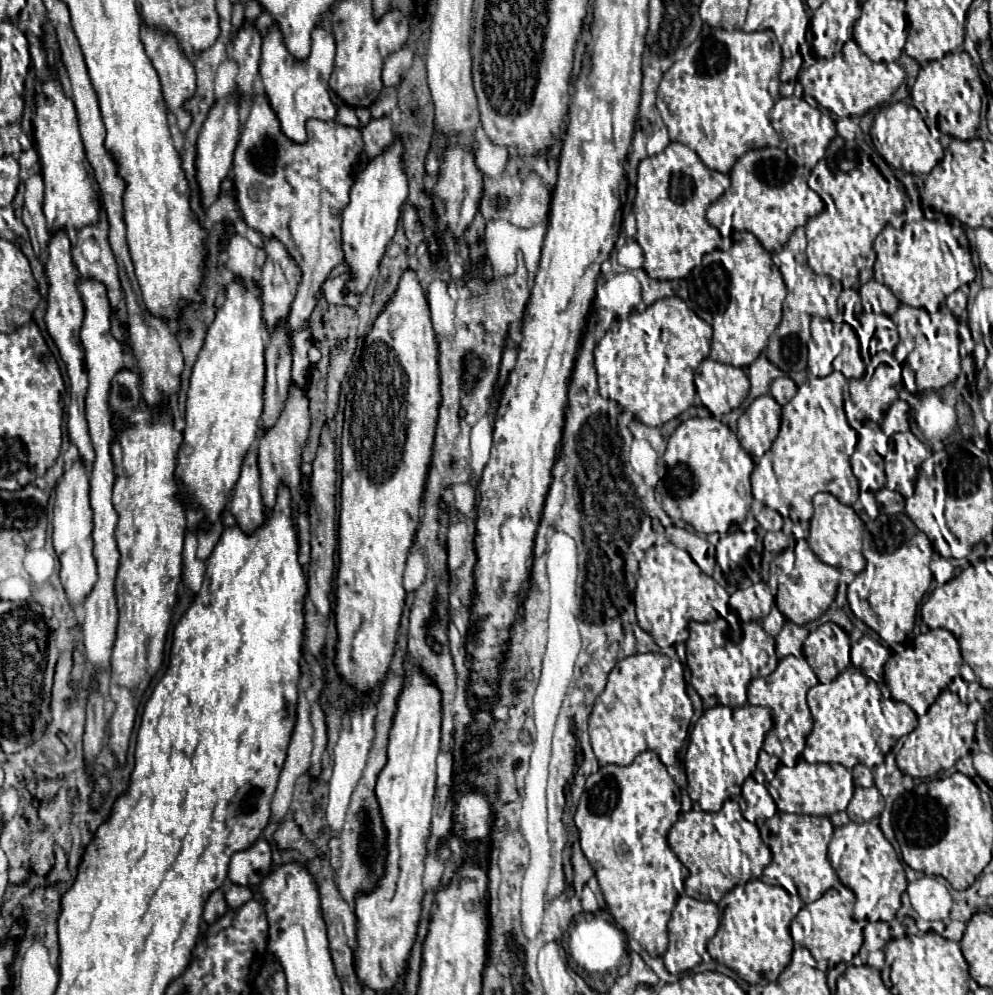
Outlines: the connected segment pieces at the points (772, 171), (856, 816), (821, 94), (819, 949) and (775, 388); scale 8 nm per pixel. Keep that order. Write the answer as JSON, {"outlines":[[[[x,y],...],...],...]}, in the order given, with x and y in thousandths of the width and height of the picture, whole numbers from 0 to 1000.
{"outlines":[[[[783,148],[757,150],[745,158],[735,174],[737,188],[716,207],[712,221],[725,230],[736,228],[737,232],[755,232],[775,254],[785,252],[802,228],[830,210],[830,202],[816,190],[813,182],[802,177],[792,154]]],[[[864,791],[860,795],[860,801],[858,801],[852,817],[860,827],[872,827],[872,825],[878,825],[880,821],[884,821],[888,817],[888,813],[890,813],[890,801],[886,799],[886,795],[882,791],[876,791],[876,793]]],[[[856,39],[849,46],[846,53],[842,53],[838,59],[826,59],[818,67],[806,72],[810,93],[818,95],[824,106],[832,108],[844,118],[868,118],[870,112],[894,102],[898,93],[906,87],[912,73],[903,63],[878,63],[866,47]]],[[[848,891],[848,897],[842,892],[832,895],[824,906],[811,910],[799,924],[796,937],[801,948],[812,952],[824,968],[824,974],[834,978],[844,968],[856,968],[858,962],[866,956],[869,949],[869,933],[859,923],[862,906],[860,897]]],[[[783,379],[783,383],[777,383],[775,387],[775,397],[785,405],[792,407],[792,403],[796,403],[800,399],[800,395],[804,393],[802,385],[796,379]]]]}

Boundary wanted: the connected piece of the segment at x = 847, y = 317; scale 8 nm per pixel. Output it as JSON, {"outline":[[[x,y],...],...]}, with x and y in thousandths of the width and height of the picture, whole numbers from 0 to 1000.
{"outline":[[[850,290],[844,302],[844,306],[850,307],[849,325],[856,327],[861,335],[870,334],[865,323],[869,310],[864,292],[859,290]]]}

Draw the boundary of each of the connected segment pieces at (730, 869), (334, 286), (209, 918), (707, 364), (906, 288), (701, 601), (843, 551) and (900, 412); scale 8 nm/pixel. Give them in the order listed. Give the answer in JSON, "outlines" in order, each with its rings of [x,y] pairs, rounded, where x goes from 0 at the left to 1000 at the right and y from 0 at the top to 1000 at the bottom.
{"outlines":[[[[737,803],[730,805],[723,817],[699,813],[685,817],[673,837],[673,849],[695,876],[690,884],[690,897],[706,906],[723,908],[741,889],[766,882],[769,871],[777,865],[777,857],[767,847],[763,831],[749,823],[743,807]]],[[[348,272],[348,274],[336,278],[334,282],[328,280],[326,286],[324,286],[326,298],[328,298],[330,305],[350,307],[350,309],[354,309],[354,311],[361,311],[361,307],[363,307],[363,303],[365,303],[365,296],[348,292],[348,282],[352,282],[352,272]]],[[[218,893],[211,902],[209,908],[205,912],[205,924],[207,928],[216,928],[220,922],[224,922],[224,918],[228,918],[230,910],[228,910],[228,902],[226,902],[226,893]]],[[[709,361],[703,367],[699,385],[705,403],[721,421],[741,411],[755,393],[755,383],[747,371],[717,361]]],[[[925,205],[912,213],[910,228],[904,232],[898,226],[890,228],[882,238],[880,280],[900,292],[906,305],[928,309],[943,315],[947,305],[969,284],[979,284],[983,270],[979,264],[976,243],[969,226],[964,222],[945,222],[932,219]]],[[[677,546],[655,550],[651,560],[645,564],[645,578],[638,594],[640,618],[645,630],[653,634],[665,650],[690,646],[694,640],[693,626],[697,622],[721,624],[723,617],[730,621],[735,615],[734,601],[730,591],[709,578],[697,560]]],[[[824,495],[820,499],[820,518],[816,524],[814,548],[826,564],[842,572],[856,572],[858,576],[866,576],[872,568],[872,562],[868,557],[868,534],[870,534],[870,526],[858,510],[848,508],[836,495]]],[[[900,403],[898,409],[892,415],[892,421],[888,425],[888,433],[894,439],[904,434],[914,433],[914,405],[912,403]]]]}

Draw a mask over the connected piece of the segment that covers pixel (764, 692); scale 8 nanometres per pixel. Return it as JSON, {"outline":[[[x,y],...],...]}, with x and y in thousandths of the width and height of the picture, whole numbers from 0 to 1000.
{"outline":[[[796,658],[783,664],[783,670],[777,678],[773,678],[771,682],[759,682],[753,688],[753,707],[773,711],[779,717],[779,731],[771,739],[767,753],[775,759],[781,759],[788,769],[800,771],[812,751],[812,741],[818,735],[818,719],[812,709],[812,696],[822,686],[824,682],[812,662]]]}

